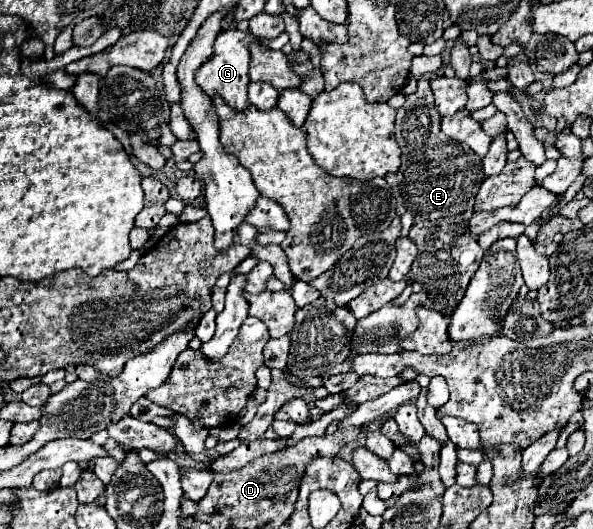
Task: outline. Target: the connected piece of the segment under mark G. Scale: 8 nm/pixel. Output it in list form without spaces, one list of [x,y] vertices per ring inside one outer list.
[[[230,28],[226,32],[220,32],[214,42],[214,54],[208,62],[204,62],[198,68],[196,84],[208,94],[220,94],[234,110],[244,110],[248,106],[248,66],[250,66],[250,42],[254,42],[254,36],[250,32],[242,32],[238,28]]]

